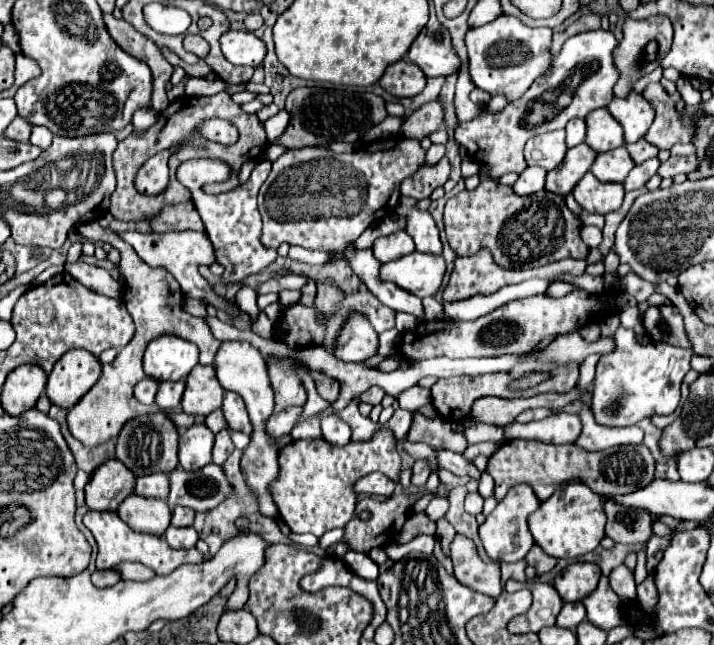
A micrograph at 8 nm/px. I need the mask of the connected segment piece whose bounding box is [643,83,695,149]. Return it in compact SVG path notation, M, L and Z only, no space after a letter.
M661 83L647 85L643 97L655 109L655 121L645 135L651 145L657 149L671 149L677 143L691 143L695 137L695 123L691 117L677 111L673 99Z

